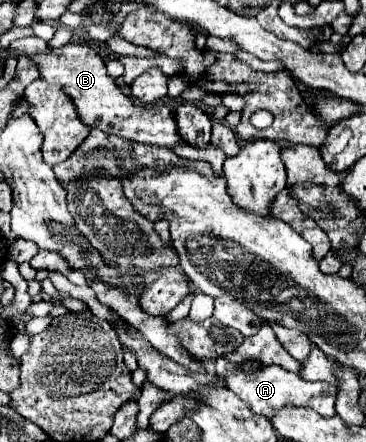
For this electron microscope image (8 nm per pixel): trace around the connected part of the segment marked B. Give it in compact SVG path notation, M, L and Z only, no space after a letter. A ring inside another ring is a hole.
M67 43L59 49L51 49L49 53L35 53L29 59L37 65L43 81L59 85L61 91L71 97L79 113L79 119L87 127L95 127L103 133L113 133L129 141L159 145L169 149L181 141L177 133L175 117L169 111L169 107L159 103L151 107L141 107L131 103L131 99L125 97L123 91L115 85L115 81L107 75L105 61L91 47L79 43Z

